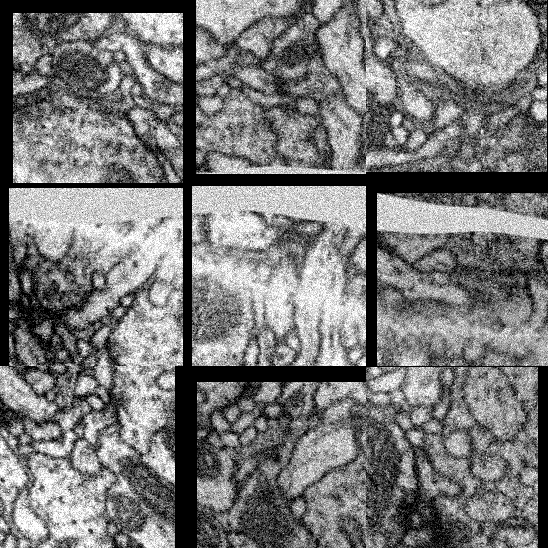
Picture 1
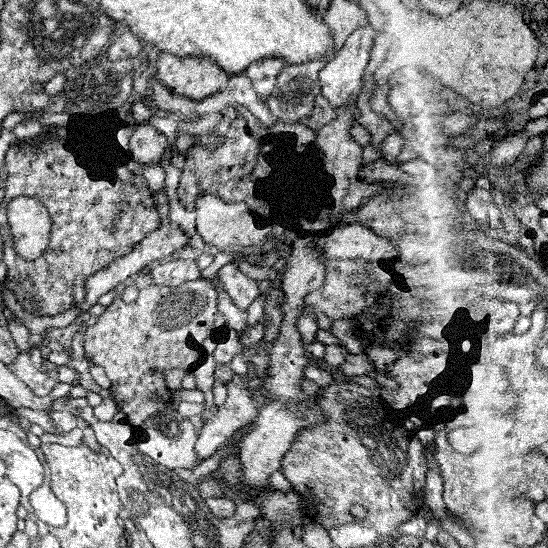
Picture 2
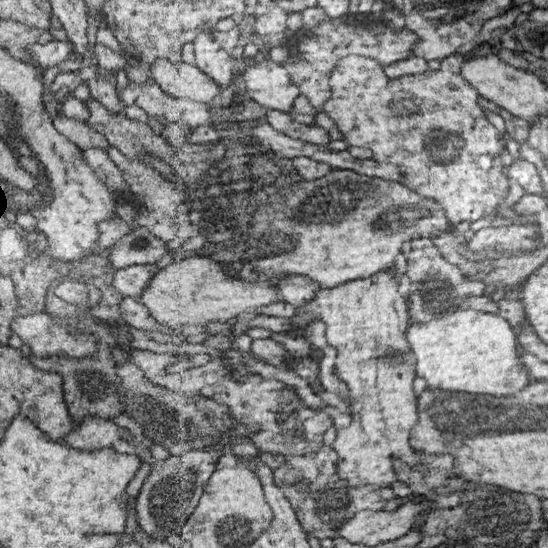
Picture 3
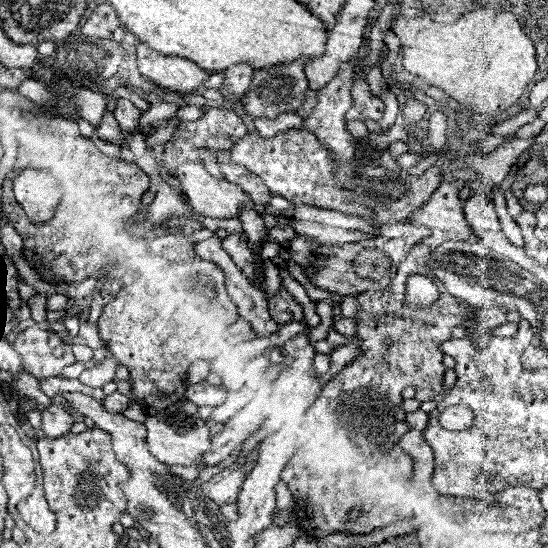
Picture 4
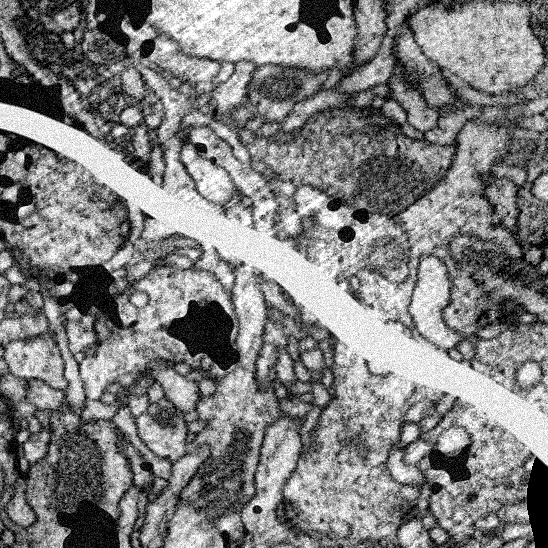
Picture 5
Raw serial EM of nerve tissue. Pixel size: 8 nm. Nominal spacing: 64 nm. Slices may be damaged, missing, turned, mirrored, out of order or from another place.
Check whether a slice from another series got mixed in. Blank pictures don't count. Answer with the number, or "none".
3

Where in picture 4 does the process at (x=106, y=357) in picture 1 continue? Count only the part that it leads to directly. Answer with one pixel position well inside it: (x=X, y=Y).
(x=102, y=298)

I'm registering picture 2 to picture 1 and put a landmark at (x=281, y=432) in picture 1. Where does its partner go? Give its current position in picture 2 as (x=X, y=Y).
(x=242, y=398)

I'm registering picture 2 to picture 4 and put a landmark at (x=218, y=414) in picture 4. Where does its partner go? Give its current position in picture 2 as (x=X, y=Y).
(x=196, y=414)

